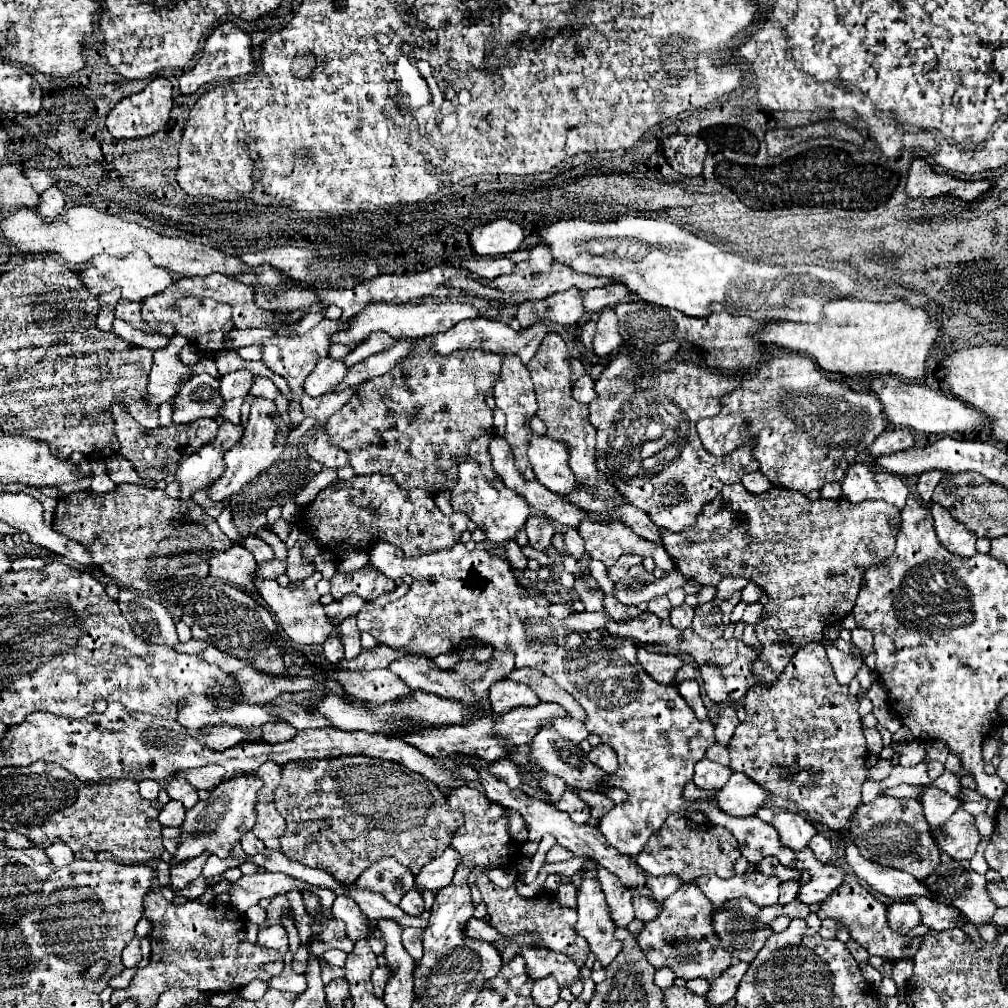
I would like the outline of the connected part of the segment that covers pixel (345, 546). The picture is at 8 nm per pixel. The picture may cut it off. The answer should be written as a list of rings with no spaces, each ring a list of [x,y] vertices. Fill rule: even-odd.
[[[385,474],[339,480],[317,494],[313,500],[313,510],[315,516],[307,516],[303,520],[303,528],[311,532],[319,548],[331,550],[339,558],[349,552],[367,550],[371,542],[379,540],[399,546],[407,558],[435,552],[439,548],[451,548],[467,530],[469,520],[469,516],[463,516],[463,512],[443,516],[431,494],[423,490],[405,490]]]

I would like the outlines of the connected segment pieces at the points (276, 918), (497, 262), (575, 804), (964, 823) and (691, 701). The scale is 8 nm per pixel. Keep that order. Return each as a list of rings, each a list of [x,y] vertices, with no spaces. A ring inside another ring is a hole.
[[[277,896],[277,898],[272,899],[266,912],[266,924],[269,924],[269,926],[273,924],[281,925],[281,914],[283,914],[283,912],[291,912],[293,915],[292,908],[289,906],[289,902],[287,902],[287,898],[285,898],[285,896]]]
[[[483,258],[483,260],[465,260],[463,262],[463,268],[467,268],[469,272],[481,276],[481,278],[487,278],[487,280],[493,280],[501,274],[509,274],[513,268],[515,268],[515,262],[509,260],[509,258]]]
[[[565,790],[563,796],[555,802],[555,808],[565,810],[567,814],[587,814],[589,816],[589,806],[577,798],[577,794],[573,794],[571,790]]]
[[[957,808],[957,812],[949,822],[943,824],[941,832],[935,834],[935,838],[939,848],[945,850],[953,860],[971,860],[979,844],[975,818],[963,808]]]
[[[685,680],[685,682],[677,682],[675,686],[677,686],[679,694],[683,696],[683,700],[687,700],[687,704],[693,708],[695,716],[699,720],[707,720],[707,708],[703,706],[701,692],[699,692],[699,684],[695,680]]]

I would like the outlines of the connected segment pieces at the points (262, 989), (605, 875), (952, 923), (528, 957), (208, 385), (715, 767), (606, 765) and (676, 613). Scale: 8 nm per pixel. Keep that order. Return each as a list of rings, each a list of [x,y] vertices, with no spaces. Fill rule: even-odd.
[[[253,980],[251,984],[247,984],[245,988],[241,988],[241,998],[245,998],[245,1000],[257,1000],[257,998],[261,998],[265,992],[267,992],[267,982],[263,982],[263,980]]]
[[[597,864],[597,880],[601,882],[601,888],[607,896],[613,922],[619,926],[627,926],[633,920],[633,896],[629,888],[625,888],[621,880],[601,864]]]
[[[921,896],[921,898],[909,898],[913,904],[917,904],[921,916],[923,916],[923,924],[927,924],[929,928],[941,932],[947,928],[963,928],[963,924],[969,924],[969,920],[961,914],[954,906],[941,904],[929,896]]]
[[[509,944],[509,946],[497,946],[503,962],[511,960],[513,956],[521,954],[527,962],[527,974],[533,978],[543,978],[547,974],[555,976],[555,980],[559,982],[561,988],[569,988],[573,982],[579,980],[579,968],[563,954],[559,952],[551,952],[551,950],[539,950],[533,946],[517,946],[517,944]]]
[[[211,374],[193,376],[179,392],[173,410],[175,424],[187,424],[197,418],[217,418],[223,408],[223,398],[219,396],[219,382]]]
[[[703,758],[697,766],[695,766],[695,774],[693,774],[693,782],[699,788],[711,790],[711,788],[723,788],[723,784],[729,780],[731,770],[727,766],[721,766],[717,762],[711,762],[707,758]]]
[[[605,744],[593,746],[591,752],[587,754],[587,758],[595,766],[599,766],[601,770],[605,770],[605,772],[615,772],[615,768],[617,768],[617,756],[615,756],[615,752],[609,746],[605,746]]]
[[[687,604],[677,606],[677,608],[671,610],[669,620],[671,620],[671,624],[673,624],[675,628],[679,628],[679,630],[689,628],[689,626],[691,626],[691,620],[693,620],[693,608],[687,606]]]

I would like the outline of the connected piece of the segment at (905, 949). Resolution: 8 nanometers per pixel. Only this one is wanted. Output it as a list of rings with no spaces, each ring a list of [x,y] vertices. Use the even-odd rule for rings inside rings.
[[[843,882],[839,886],[839,892],[835,892],[835,896],[831,896],[831,900],[825,900],[821,904],[819,918],[839,918],[839,920],[843,920],[847,924],[847,930],[849,930],[853,940],[865,942],[863,946],[871,956],[881,956],[889,962],[895,962],[895,960],[901,960],[901,958],[913,960],[915,952],[919,950],[919,944],[923,940],[921,936],[915,936],[911,942],[907,942],[907,936],[893,932],[889,928],[889,922],[887,922],[887,906],[883,902],[879,902],[867,888],[863,888],[857,882]]]

